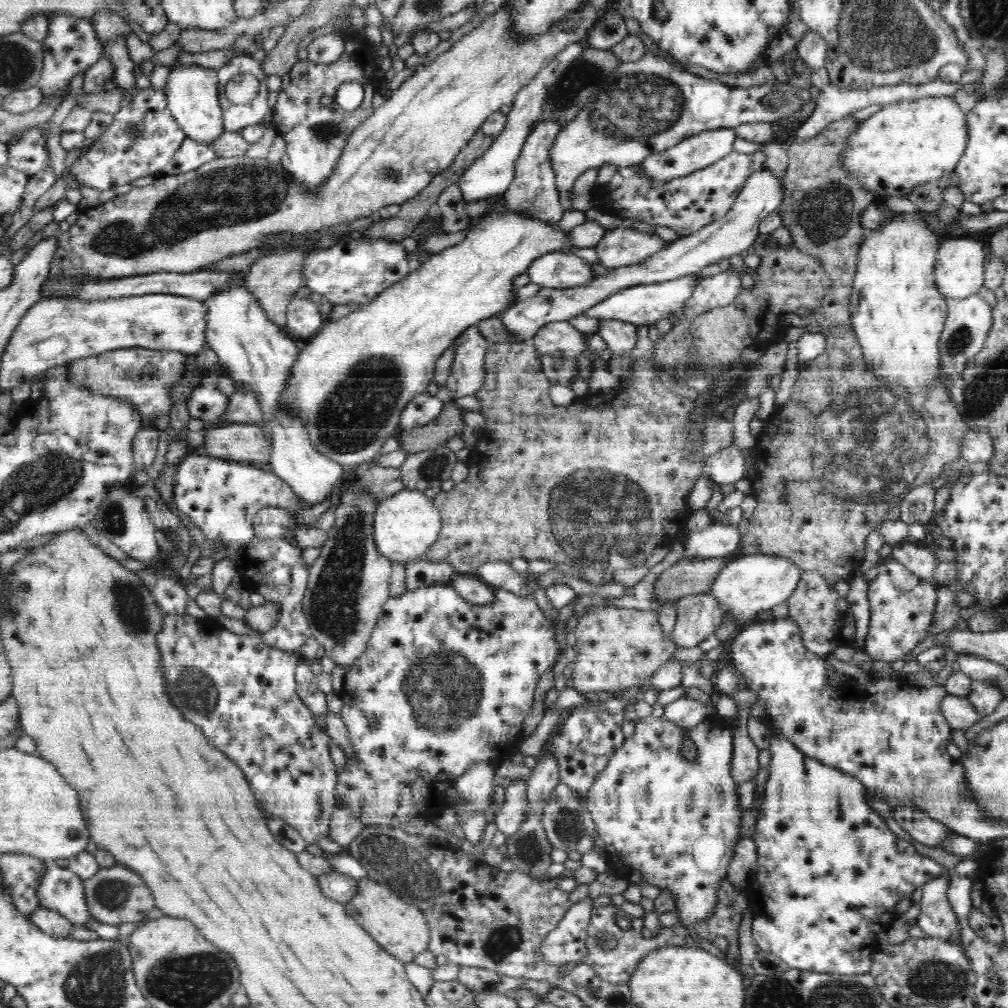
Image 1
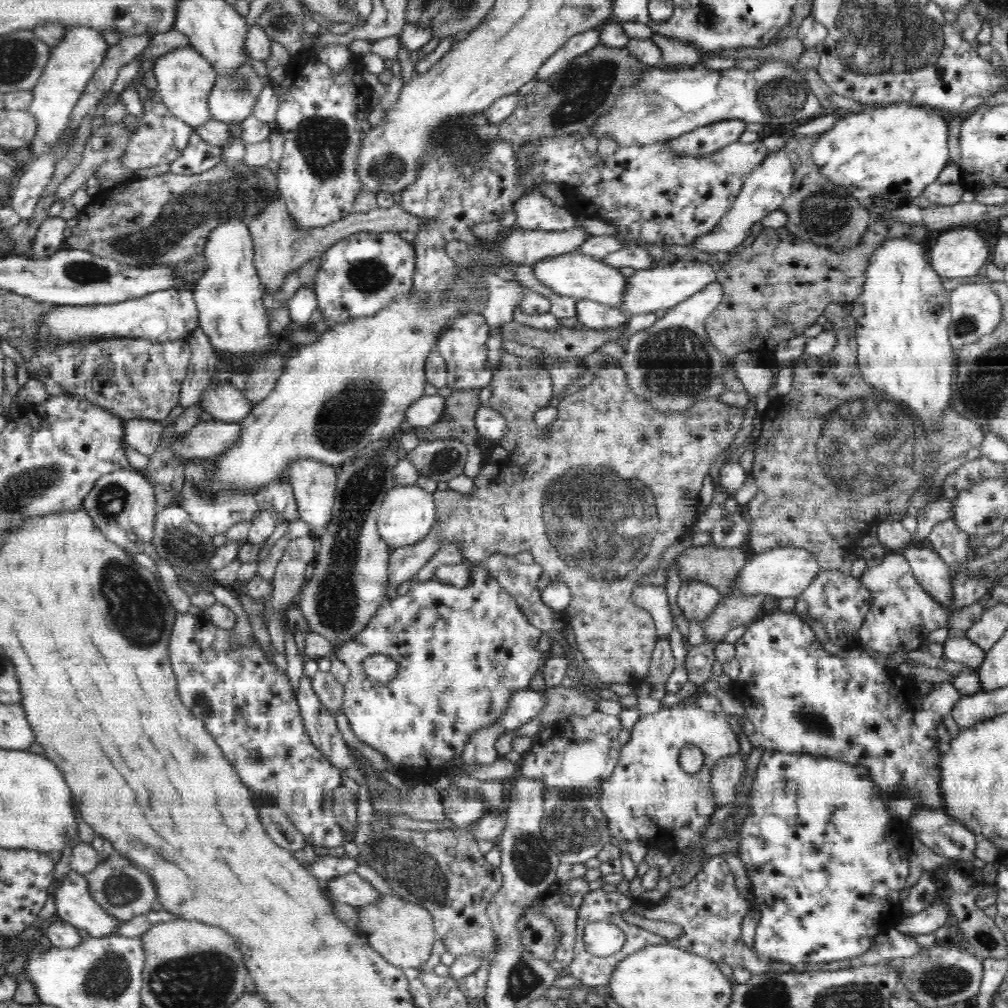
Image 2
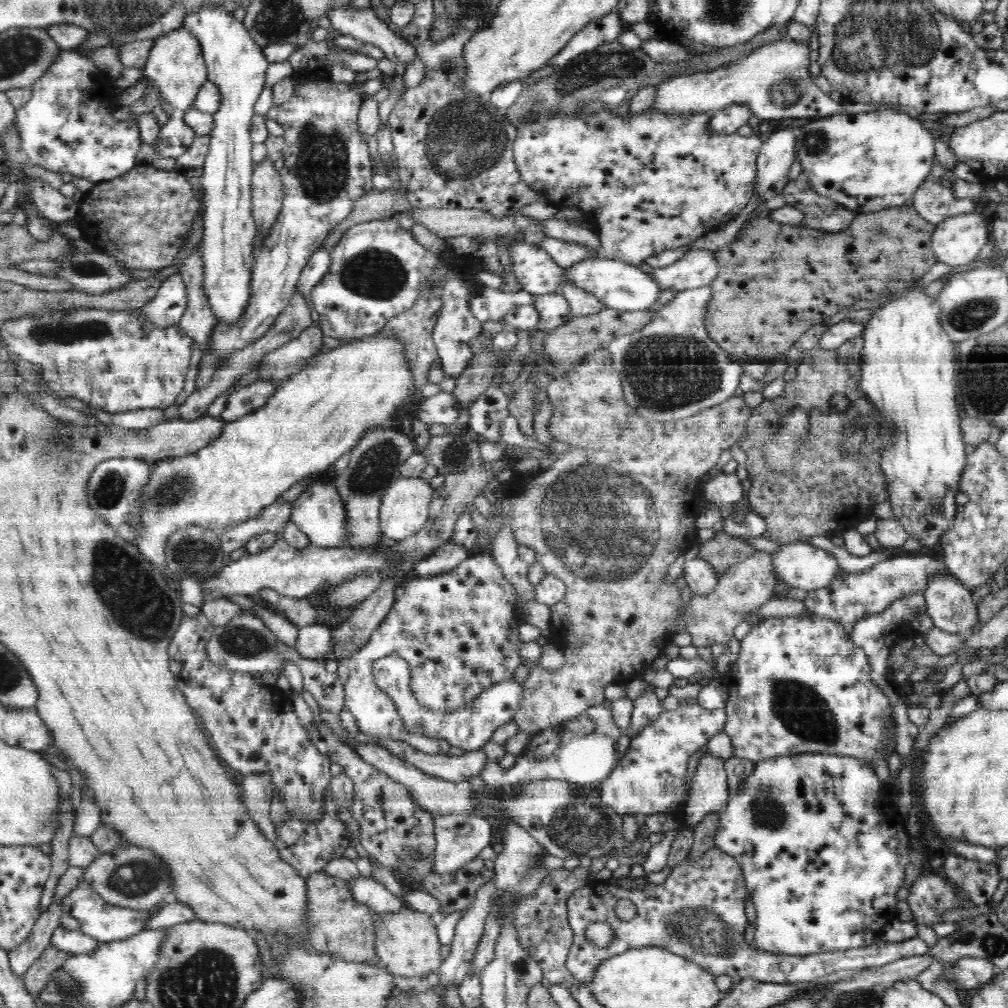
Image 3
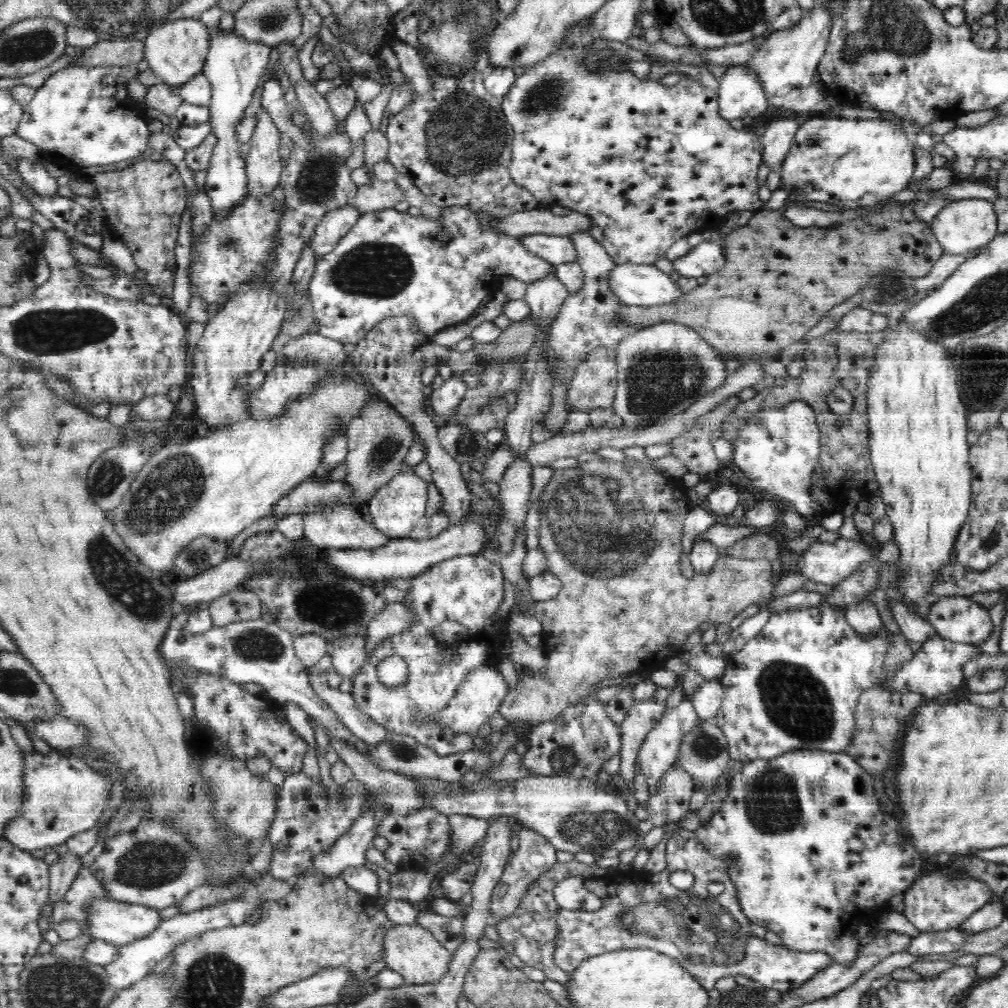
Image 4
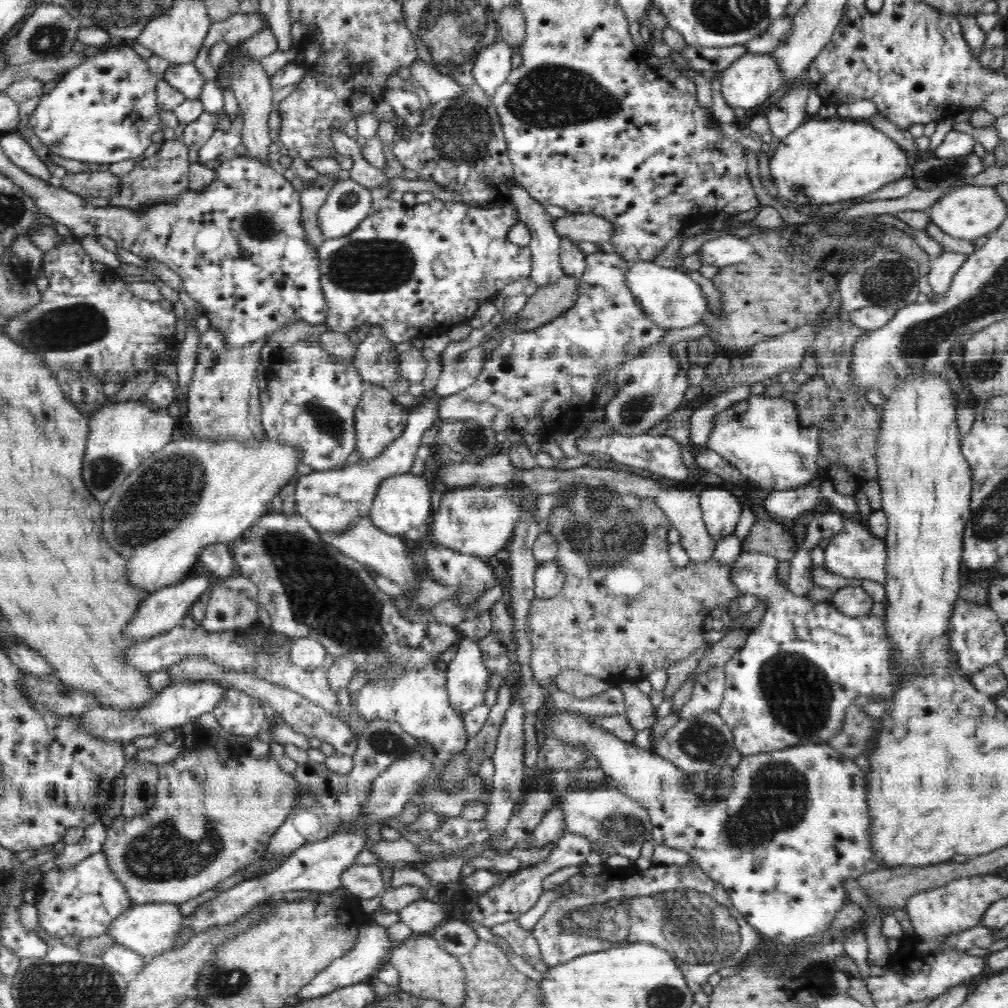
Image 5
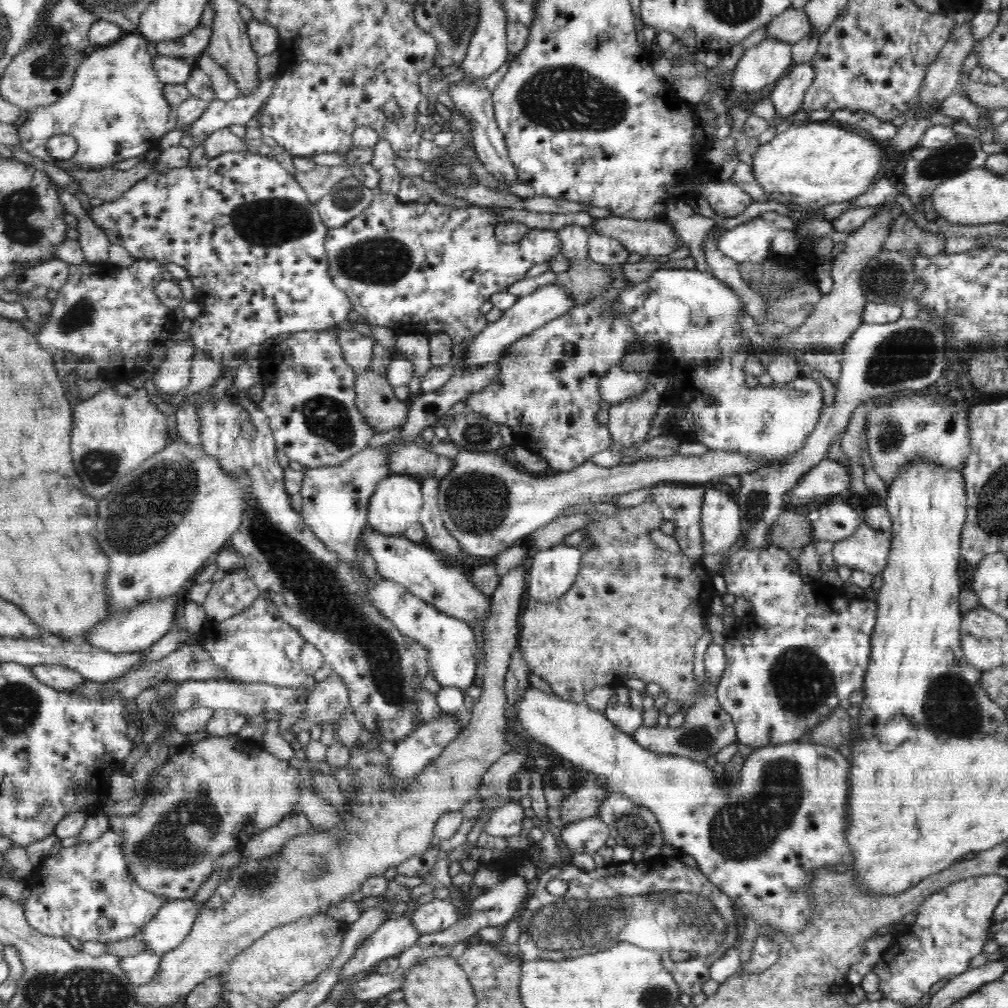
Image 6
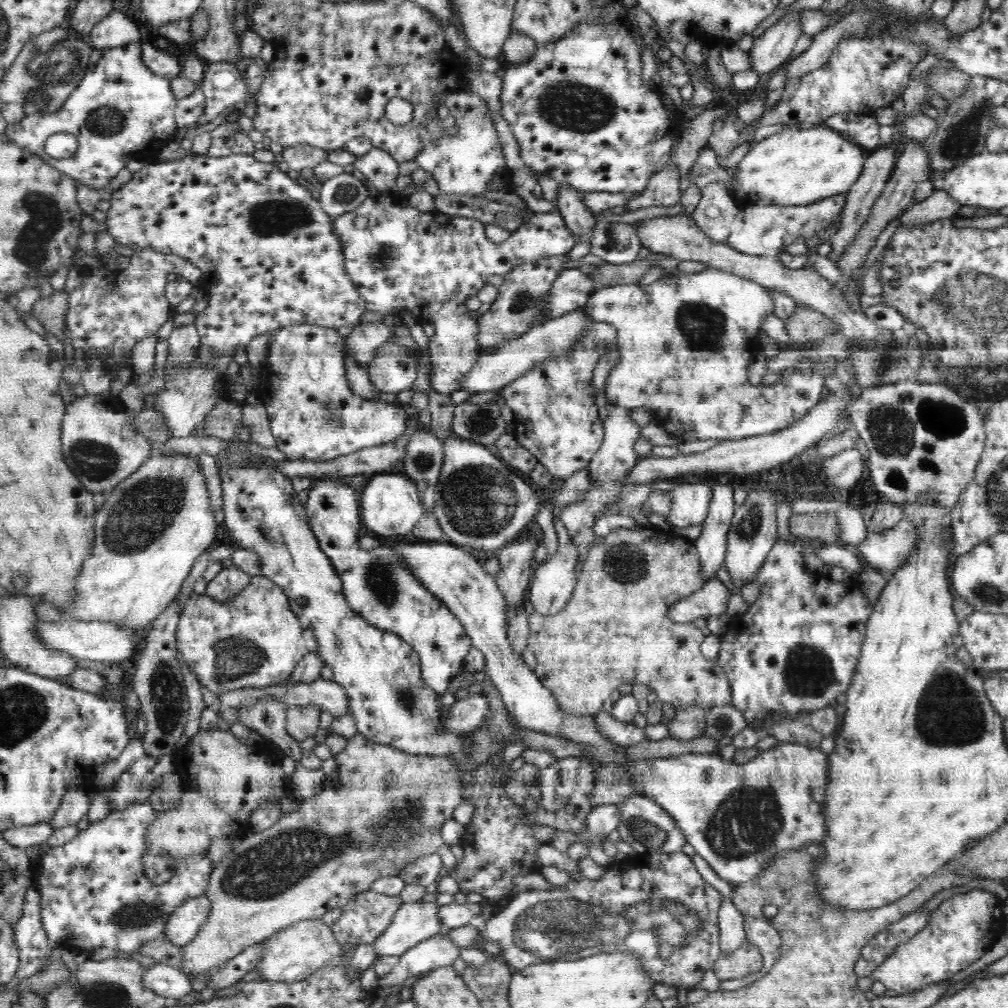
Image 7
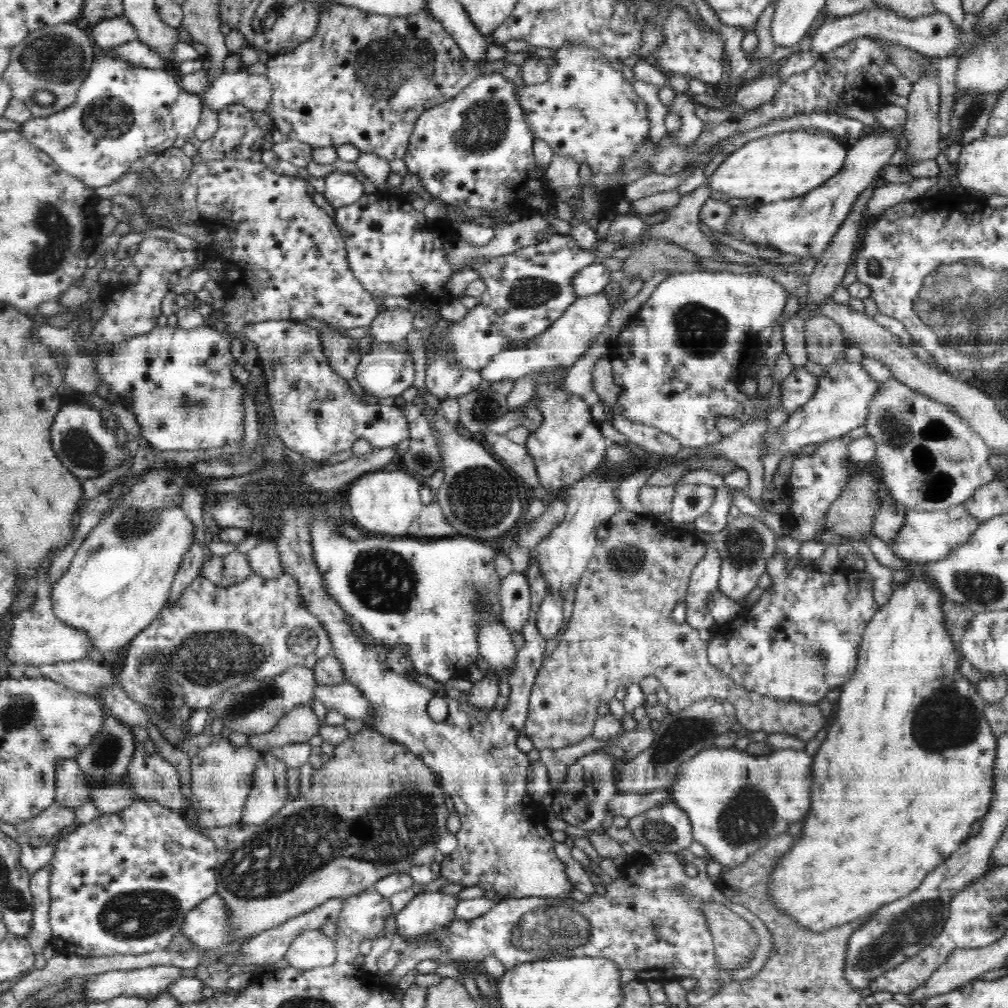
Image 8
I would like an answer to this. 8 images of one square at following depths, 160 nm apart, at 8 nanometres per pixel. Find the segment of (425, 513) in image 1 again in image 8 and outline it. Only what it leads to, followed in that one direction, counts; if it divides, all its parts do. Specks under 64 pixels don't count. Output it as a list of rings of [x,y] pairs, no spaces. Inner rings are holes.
[[[400,469],[395,472],[372,471],[353,481],[343,491],[343,500],[356,526],[369,532],[402,536],[423,507],[421,490],[424,483]]]

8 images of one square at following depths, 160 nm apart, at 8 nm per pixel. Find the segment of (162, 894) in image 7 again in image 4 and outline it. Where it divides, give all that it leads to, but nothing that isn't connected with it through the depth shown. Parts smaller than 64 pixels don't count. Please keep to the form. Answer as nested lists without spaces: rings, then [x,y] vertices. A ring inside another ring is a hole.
[[[82,867],[76,880],[72,882],[62,900],[56,901],[52,910],[52,923],[60,924],[65,920],[78,923],[83,933],[86,933],[86,901],[108,898],[108,893],[102,889],[102,884],[92,874],[92,869]]]

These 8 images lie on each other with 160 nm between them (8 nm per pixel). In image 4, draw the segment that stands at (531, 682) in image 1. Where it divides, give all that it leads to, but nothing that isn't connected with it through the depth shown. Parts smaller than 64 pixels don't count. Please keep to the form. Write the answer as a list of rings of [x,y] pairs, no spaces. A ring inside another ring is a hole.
[[[480,553],[451,558],[411,577],[410,590],[402,603],[416,615],[418,624],[386,637],[384,646],[374,650],[374,660],[370,657],[370,664],[354,674],[351,695],[358,708],[388,731],[412,737],[440,756],[474,750],[476,738],[448,734],[443,726],[434,723],[434,714],[454,697],[468,674],[480,666],[496,666],[502,660],[498,656],[502,656],[500,648],[508,636],[500,634],[500,630],[508,628],[496,610],[504,596],[504,580],[501,565]],[[392,656],[400,658],[408,671],[408,680],[398,688],[381,685],[376,672],[378,664]]]

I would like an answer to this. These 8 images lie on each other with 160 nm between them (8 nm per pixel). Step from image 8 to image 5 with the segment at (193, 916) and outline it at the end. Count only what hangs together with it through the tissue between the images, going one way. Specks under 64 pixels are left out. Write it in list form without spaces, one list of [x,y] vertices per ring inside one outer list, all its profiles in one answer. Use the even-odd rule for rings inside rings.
[[[166,903],[136,905],[124,910],[118,918],[114,919],[105,934],[112,937],[117,945],[124,946],[144,957],[146,961],[150,961],[173,949],[175,937],[182,930],[180,927],[182,918],[184,917],[178,905]]]

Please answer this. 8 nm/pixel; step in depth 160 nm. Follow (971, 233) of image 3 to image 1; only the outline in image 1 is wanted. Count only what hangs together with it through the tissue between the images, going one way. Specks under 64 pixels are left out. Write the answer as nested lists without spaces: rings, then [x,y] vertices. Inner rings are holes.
[[[972,237],[949,238],[939,246],[936,264],[935,264],[935,283],[937,292],[944,296],[945,300],[964,300],[978,293],[978,289],[984,285],[986,254],[984,254],[984,245],[978,239]]]

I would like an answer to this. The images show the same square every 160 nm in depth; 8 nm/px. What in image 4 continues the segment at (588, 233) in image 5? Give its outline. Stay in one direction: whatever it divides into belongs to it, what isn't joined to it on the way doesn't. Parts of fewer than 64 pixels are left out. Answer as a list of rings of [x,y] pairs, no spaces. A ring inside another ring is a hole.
[[[538,208],[510,214],[504,218],[497,218],[484,211],[475,212],[475,216],[489,230],[514,238],[535,234],[568,237],[574,231],[588,232],[593,224],[593,220],[582,213],[573,211],[566,216],[557,216],[553,215],[550,209]]]

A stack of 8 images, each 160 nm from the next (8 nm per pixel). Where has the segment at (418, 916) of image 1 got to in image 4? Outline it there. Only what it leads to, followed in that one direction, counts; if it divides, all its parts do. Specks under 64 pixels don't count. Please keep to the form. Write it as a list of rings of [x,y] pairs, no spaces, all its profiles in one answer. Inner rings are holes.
[[[417,923],[394,924],[392,928],[385,930],[382,942],[386,966],[399,972],[405,984],[438,982],[440,978],[446,976],[450,962],[453,960],[453,955],[442,947],[434,935]]]

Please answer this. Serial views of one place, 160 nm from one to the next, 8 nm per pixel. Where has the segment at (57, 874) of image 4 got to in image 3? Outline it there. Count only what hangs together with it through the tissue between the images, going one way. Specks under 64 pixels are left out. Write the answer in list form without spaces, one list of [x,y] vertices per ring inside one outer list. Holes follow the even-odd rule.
[[[52,901],[46,912],[42,912],[36,920],[27,940],[9,954],[10,969],[18,977],[22,977],[30,965],[34,964],[42,952],[51,945],[52,932],[61,926],[61,918],[65,912],[62,906],[63,901]]]

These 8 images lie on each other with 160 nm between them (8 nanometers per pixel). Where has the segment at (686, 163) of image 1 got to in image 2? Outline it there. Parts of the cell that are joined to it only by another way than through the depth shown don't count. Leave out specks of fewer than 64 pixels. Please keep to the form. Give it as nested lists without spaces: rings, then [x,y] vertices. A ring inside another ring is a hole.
[[[740,120],[720,121],[683,134],[670,141],[670,149],[684,157],[707,156],[735,143],[746,130],[746,123]]]

